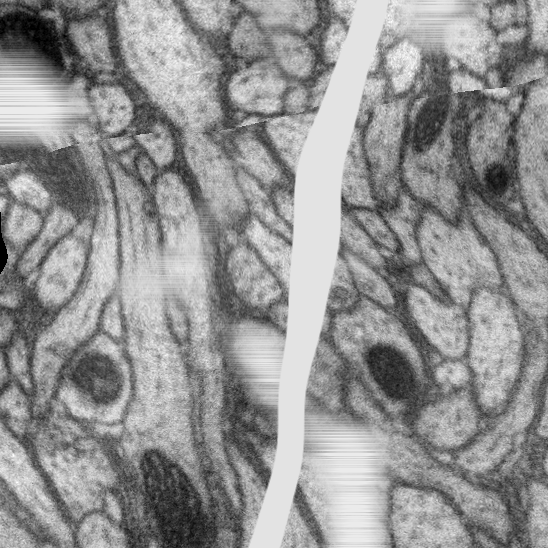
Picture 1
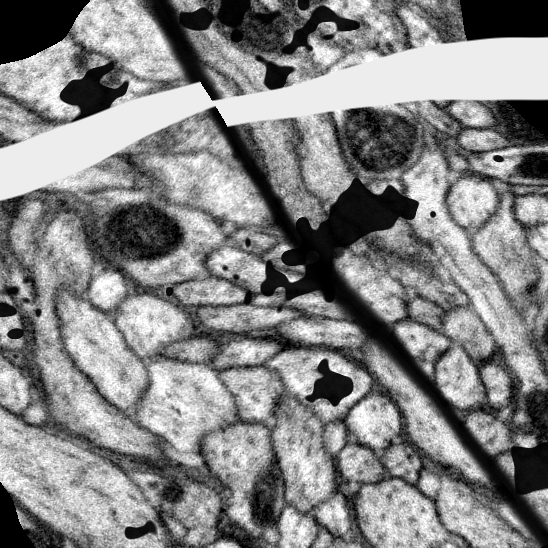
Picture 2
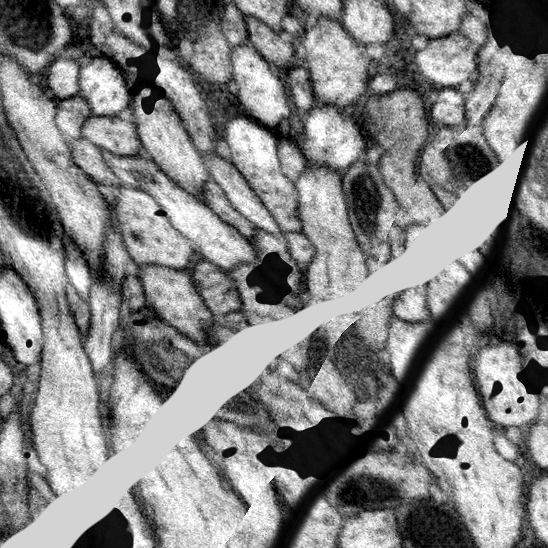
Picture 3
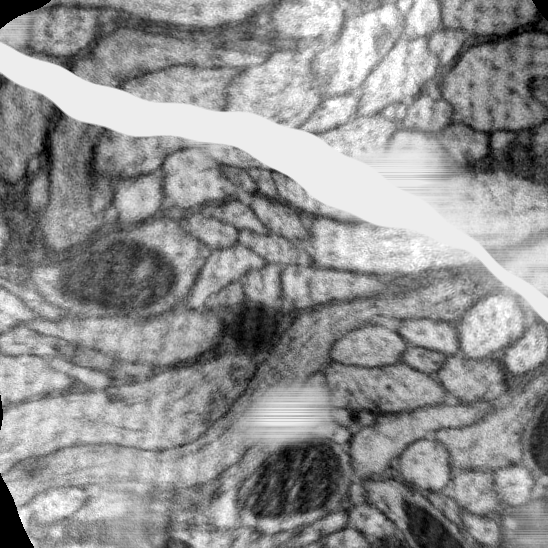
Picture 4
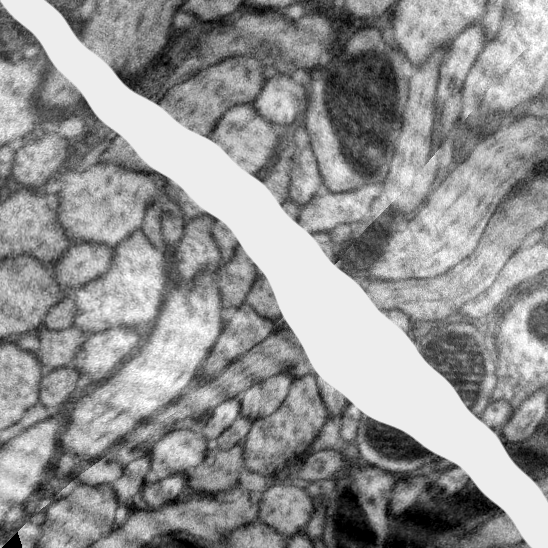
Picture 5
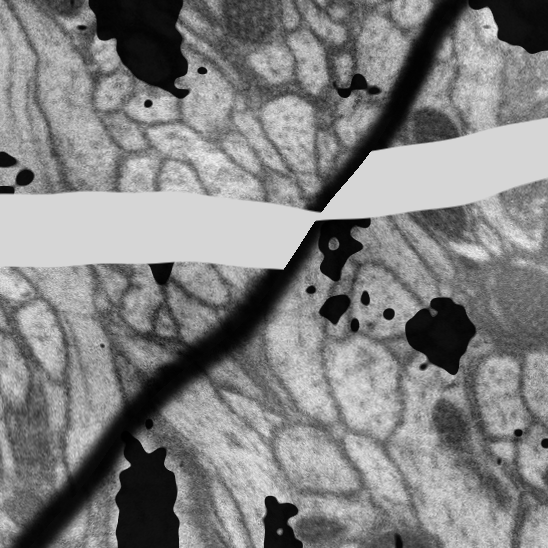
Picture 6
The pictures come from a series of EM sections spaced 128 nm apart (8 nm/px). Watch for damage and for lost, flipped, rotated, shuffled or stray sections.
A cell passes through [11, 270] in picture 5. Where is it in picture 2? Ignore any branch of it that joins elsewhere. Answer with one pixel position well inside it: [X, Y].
[309, 480]

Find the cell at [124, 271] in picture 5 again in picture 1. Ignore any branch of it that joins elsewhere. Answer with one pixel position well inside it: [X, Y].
[298, 136]

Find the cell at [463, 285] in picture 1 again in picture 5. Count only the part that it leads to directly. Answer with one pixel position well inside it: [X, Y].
[101, 201]

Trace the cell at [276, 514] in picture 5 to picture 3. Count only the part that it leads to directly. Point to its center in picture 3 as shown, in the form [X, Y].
[17, 311]

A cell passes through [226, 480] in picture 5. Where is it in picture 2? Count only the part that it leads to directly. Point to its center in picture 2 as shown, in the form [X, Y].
[460, 325]

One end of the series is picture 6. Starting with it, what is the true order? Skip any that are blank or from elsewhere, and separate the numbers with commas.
6, 3, 1, 2, 4, 5

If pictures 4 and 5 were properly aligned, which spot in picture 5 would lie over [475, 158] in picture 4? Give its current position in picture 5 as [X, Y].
[61, 408]

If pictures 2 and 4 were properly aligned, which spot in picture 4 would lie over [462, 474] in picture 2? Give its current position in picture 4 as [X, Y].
[537, 177]

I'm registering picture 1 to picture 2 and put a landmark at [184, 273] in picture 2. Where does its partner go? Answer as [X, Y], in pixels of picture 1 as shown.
[389, 321]

